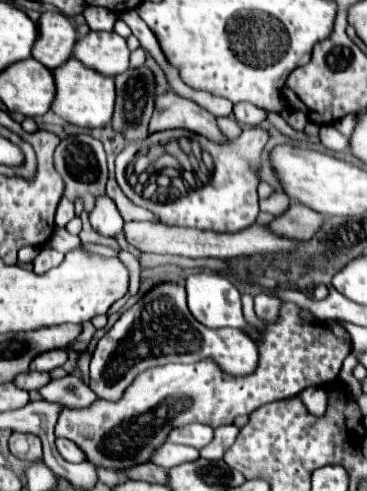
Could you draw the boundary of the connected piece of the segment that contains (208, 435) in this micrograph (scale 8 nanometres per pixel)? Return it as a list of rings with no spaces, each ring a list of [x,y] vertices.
[[[187,424],[181,428],[171,430],[171,434],[167,436],[167,442],[175,442],[175,444],[187,444],[193,448],[203,448],[213,440],[213,428],[211,426],[203,426],[203,424]]]

